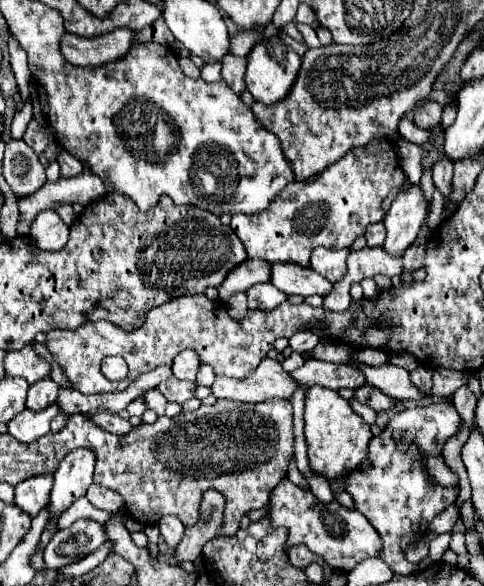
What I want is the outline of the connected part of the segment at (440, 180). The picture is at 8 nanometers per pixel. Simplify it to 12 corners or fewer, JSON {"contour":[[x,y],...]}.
{"contour":[[450,159],[432,165],[434,187],[450,197],[454,165]]}

